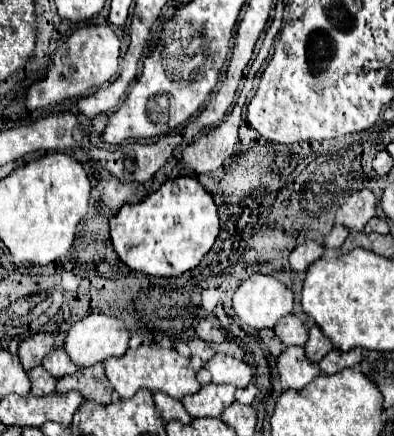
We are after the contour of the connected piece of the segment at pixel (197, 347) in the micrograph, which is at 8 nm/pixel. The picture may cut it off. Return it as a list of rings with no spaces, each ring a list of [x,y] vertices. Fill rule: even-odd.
[[[199,338],[191,340],[191,342],[189,342],[189,348],[191,348],[191,354],[193,354],[193,356],[199,356],[203,362],[207,362],[207,360],[215,354],[215,350],[213,350],[205,340],[199,340]]]

